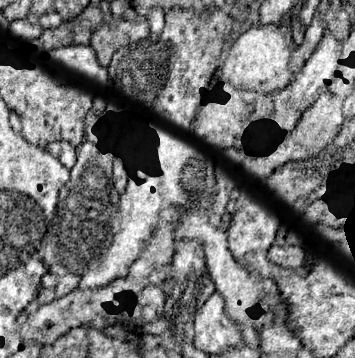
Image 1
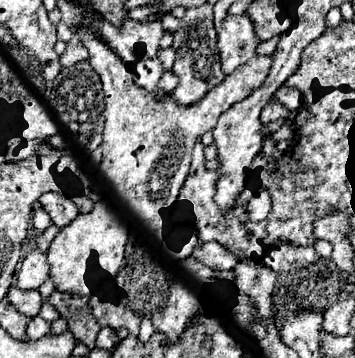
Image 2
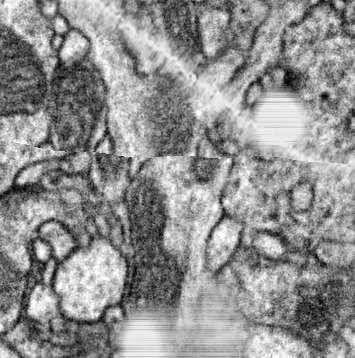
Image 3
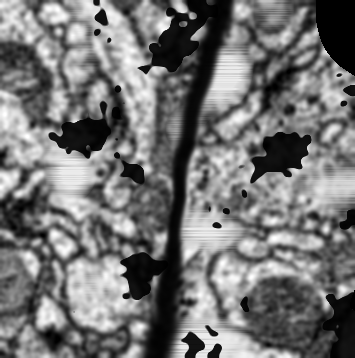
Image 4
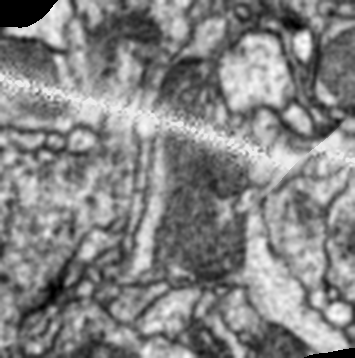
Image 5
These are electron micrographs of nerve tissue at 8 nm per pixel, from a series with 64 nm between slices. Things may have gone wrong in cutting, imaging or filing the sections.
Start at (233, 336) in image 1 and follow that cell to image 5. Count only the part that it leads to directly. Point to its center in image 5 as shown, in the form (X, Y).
(171, 314)

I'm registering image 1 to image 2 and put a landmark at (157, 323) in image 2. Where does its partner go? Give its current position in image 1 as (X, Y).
(167, 34)

